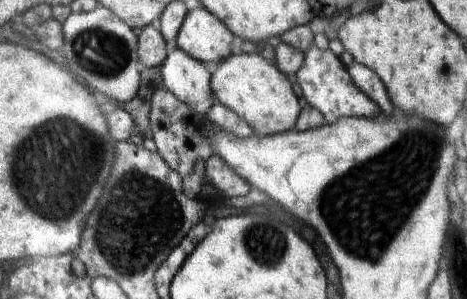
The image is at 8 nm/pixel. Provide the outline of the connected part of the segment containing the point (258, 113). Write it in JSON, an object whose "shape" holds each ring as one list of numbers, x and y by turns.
{"shape":[[258,52,232,54,211,67,211,89,218,102,242,117,260,137,294,130,301,111,287,76]]}

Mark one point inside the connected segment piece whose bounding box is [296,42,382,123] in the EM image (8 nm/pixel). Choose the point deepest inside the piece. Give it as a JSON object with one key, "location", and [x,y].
{"location":[326,84]}

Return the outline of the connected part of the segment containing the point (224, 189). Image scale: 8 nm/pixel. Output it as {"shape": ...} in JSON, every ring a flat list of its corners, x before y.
{"shape":[[212,153,205,163,206,183,210,182,219,194,224,194,226,198,246,196,252,190,251,184,239,177,216,153]]}

